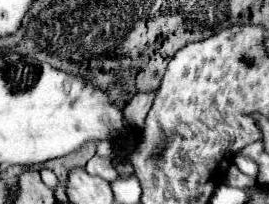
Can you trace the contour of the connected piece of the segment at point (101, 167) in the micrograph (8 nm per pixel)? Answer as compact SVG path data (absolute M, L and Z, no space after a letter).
M95 155L95 157L91 157L91 159L87 161L85 171L91 173L91 175L97 175L97 177L103 177L103 179L107 179L107 181L115 181L115 179L119 177L117 171L115 171L113 165L111 165L111 159L103 159L103 157L99 157L99 155Z

